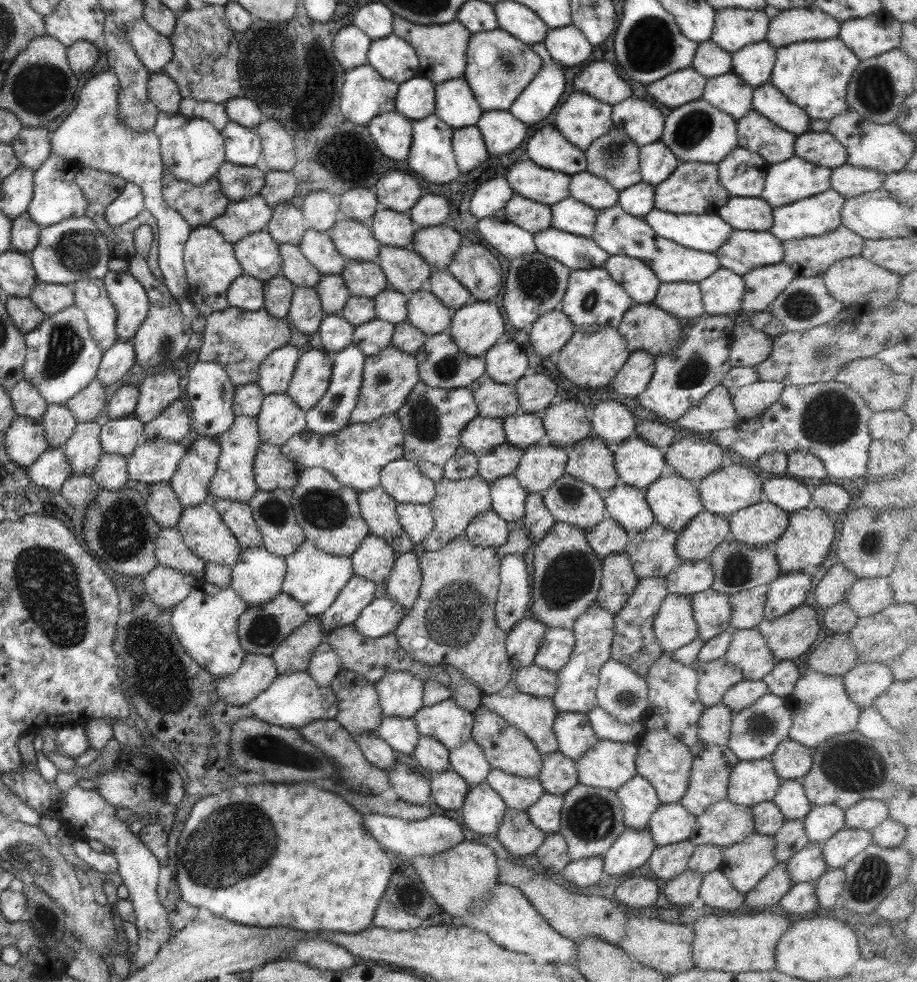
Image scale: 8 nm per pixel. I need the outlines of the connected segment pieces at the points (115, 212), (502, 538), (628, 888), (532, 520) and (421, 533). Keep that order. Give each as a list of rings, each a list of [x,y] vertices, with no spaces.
[[[125,183],[122,191],[104,210],[104,219],[109,226],[125,224],[144,209],[141,189],[133,183]]]
[[[492,511],[480,513],[469,521],[465,535],[473,545],[499,547],[505,544],[509,525]]]
[[[626,879],[615,889],[614,901],[621,907],[649,908],[658,895],[656,882],[652,879]]]
[[[527,493],[524,503],[523,528],[531,542],[538,543],[555,521],[542,504],[540,493]]]
[[[396,504],[395,514],[414,547],[418,547],[422,540],[434,527],[430,508],[423,504]]]

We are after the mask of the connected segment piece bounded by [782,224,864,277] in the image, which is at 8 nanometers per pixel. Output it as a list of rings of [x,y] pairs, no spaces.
[[[843,225],[821,236],[782,241],[782,263],[799,276],[821,275],[831,264],[860,256],[864,239]]]

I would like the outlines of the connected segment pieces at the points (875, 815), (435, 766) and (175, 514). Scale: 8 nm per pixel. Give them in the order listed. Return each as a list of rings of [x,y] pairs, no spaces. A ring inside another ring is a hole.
[[[865,799],[844,810],[844,828],[870,831],[889,818],[886,802]]]
[[[418,737],[411,757],[417,761],[419,768],[425,768],[431,774],[448,770],[448,750],[434,738]]]
[[[168,483],[148,486],[145,501],[147,513],[160,529],[174,528],[177,525],[183,508]]]

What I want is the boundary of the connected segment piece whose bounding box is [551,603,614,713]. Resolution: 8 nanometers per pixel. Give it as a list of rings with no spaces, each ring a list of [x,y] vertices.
[[[592,603],[573,623],[574,648],[569,660],[556,672],[557,690],[552,696],[553,706],[558,712],[587,713],[596,706],[595,689],[603,663],[610,657],[614,637],[614,615]]]

